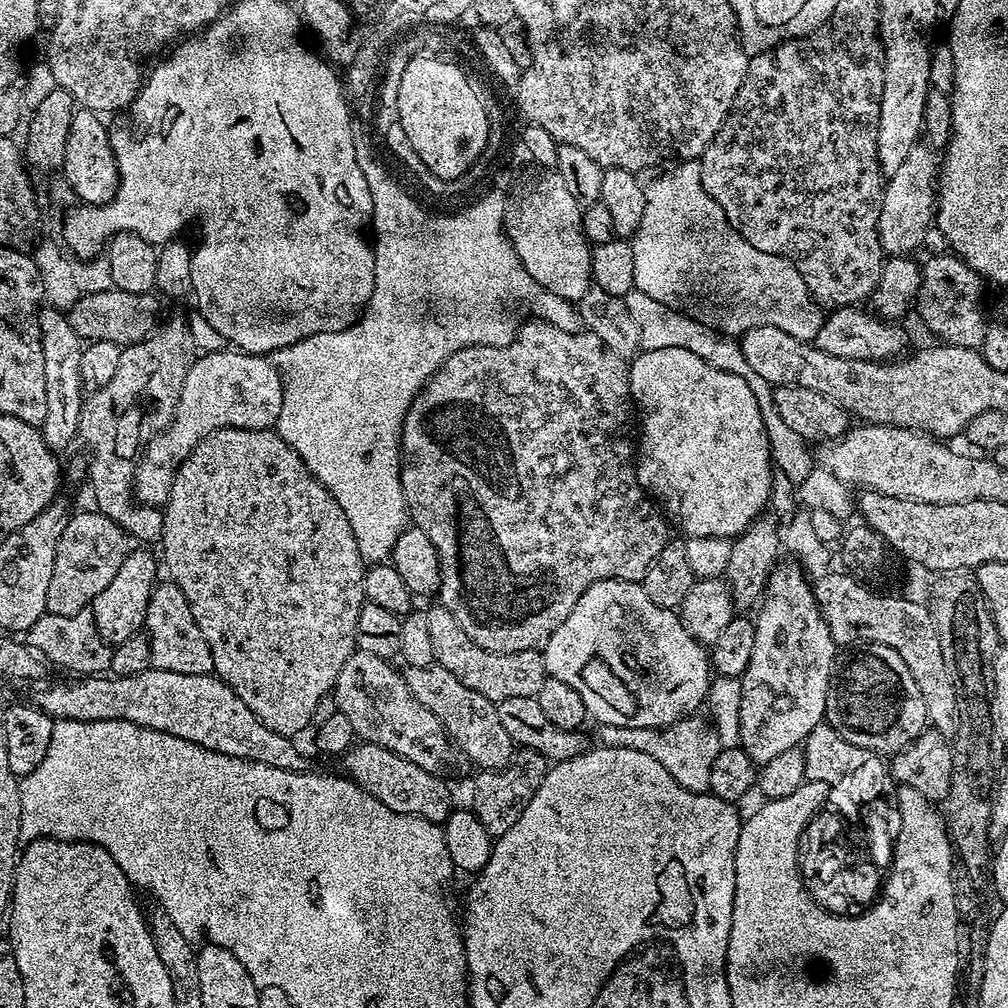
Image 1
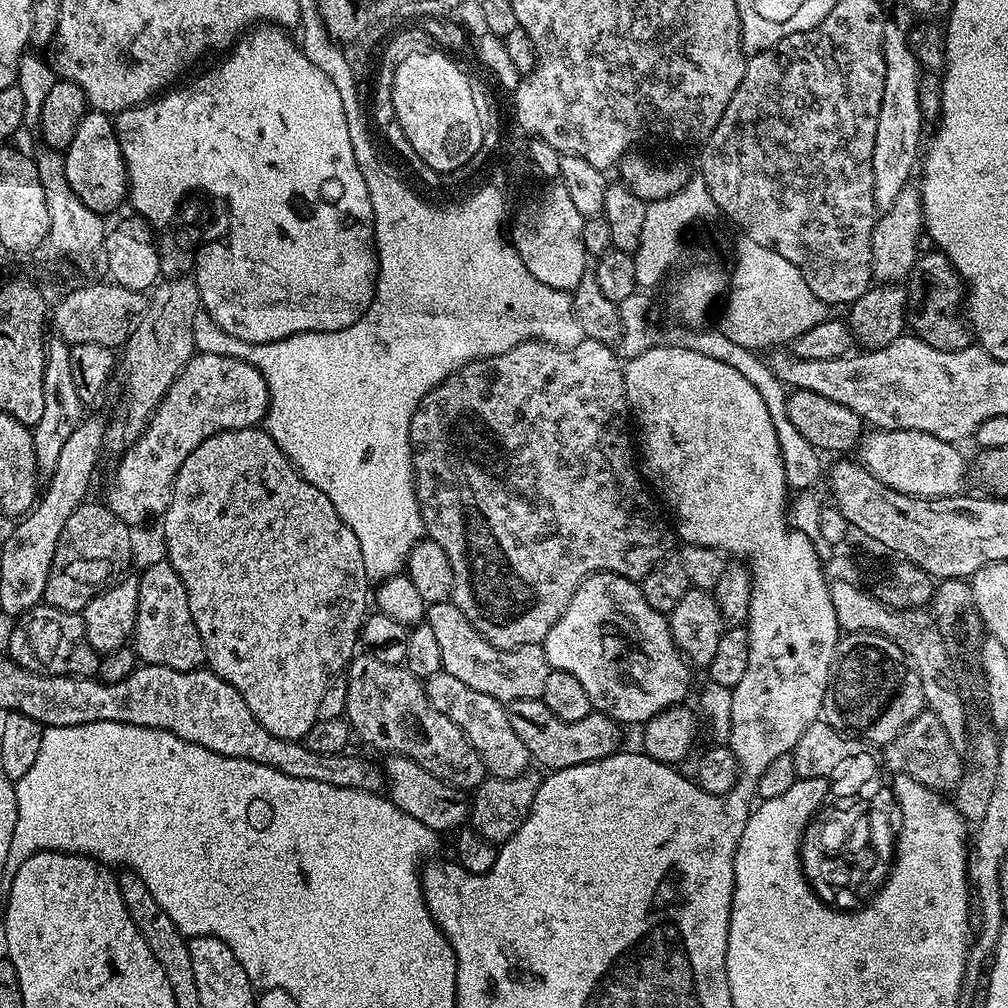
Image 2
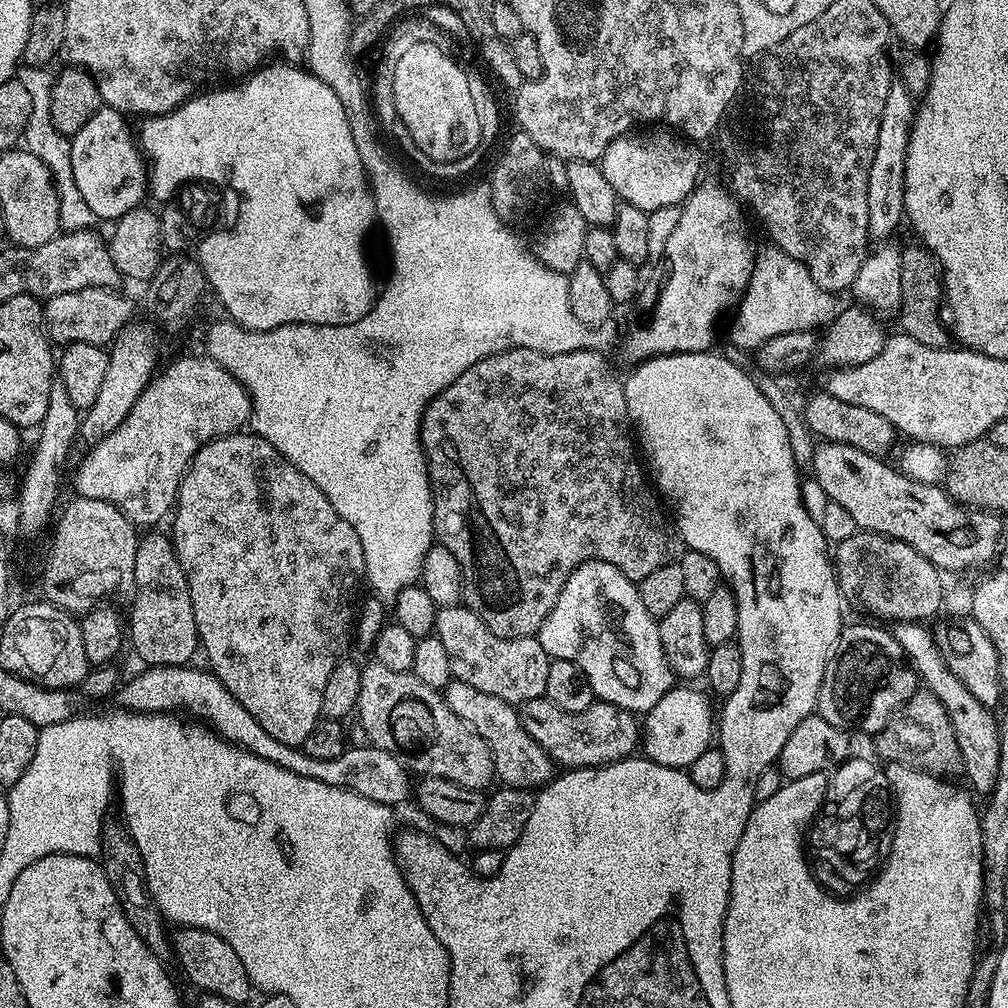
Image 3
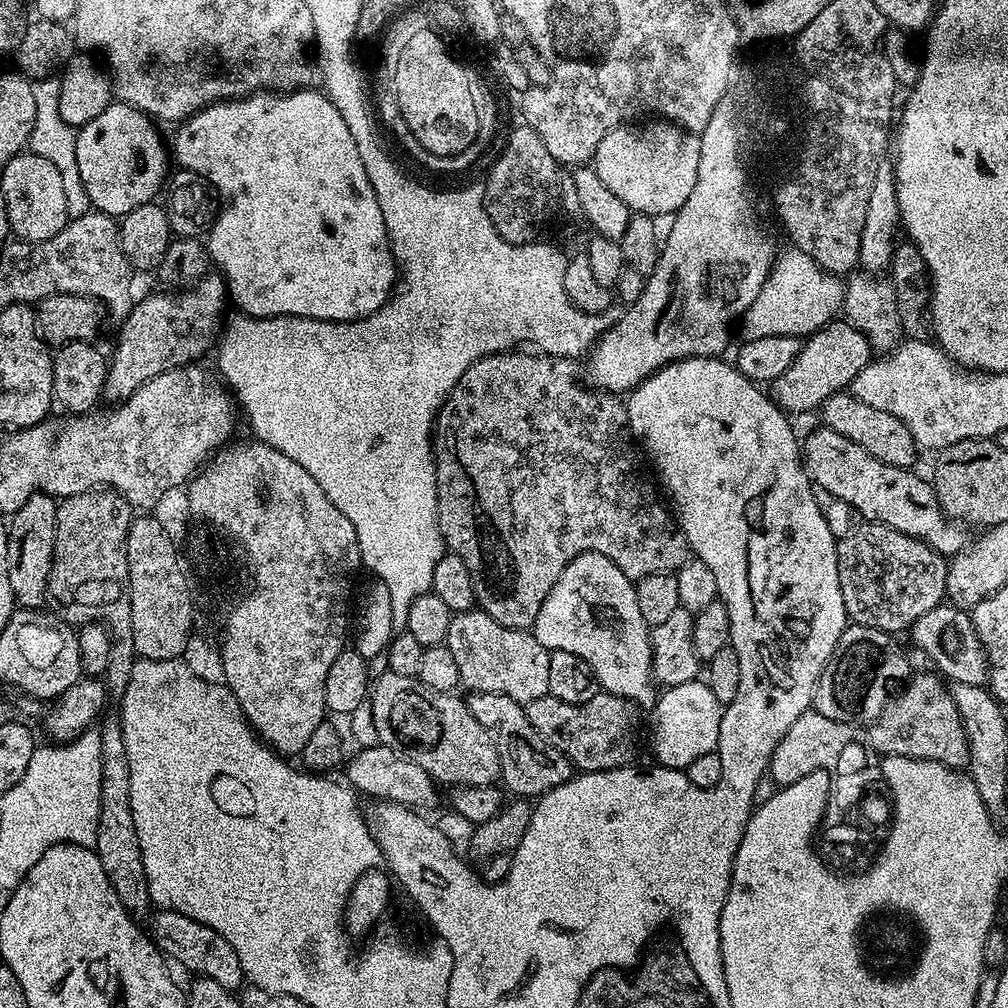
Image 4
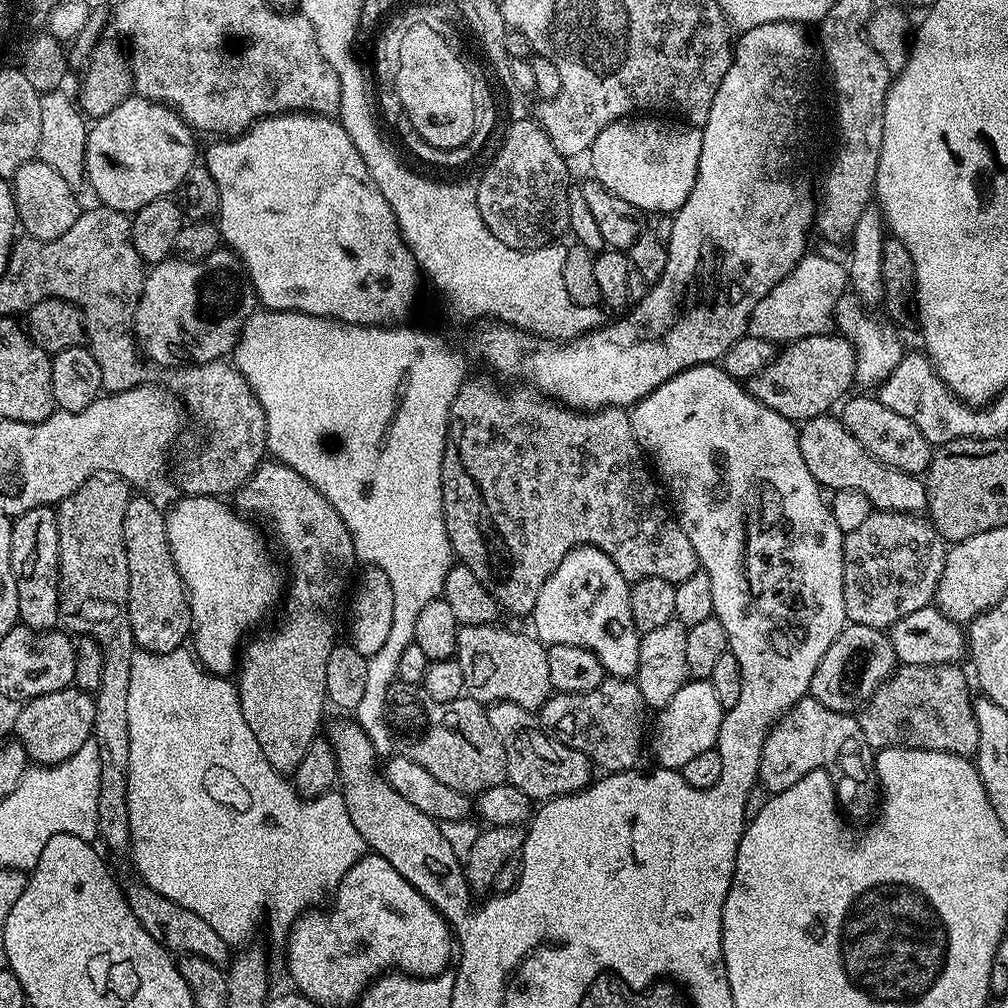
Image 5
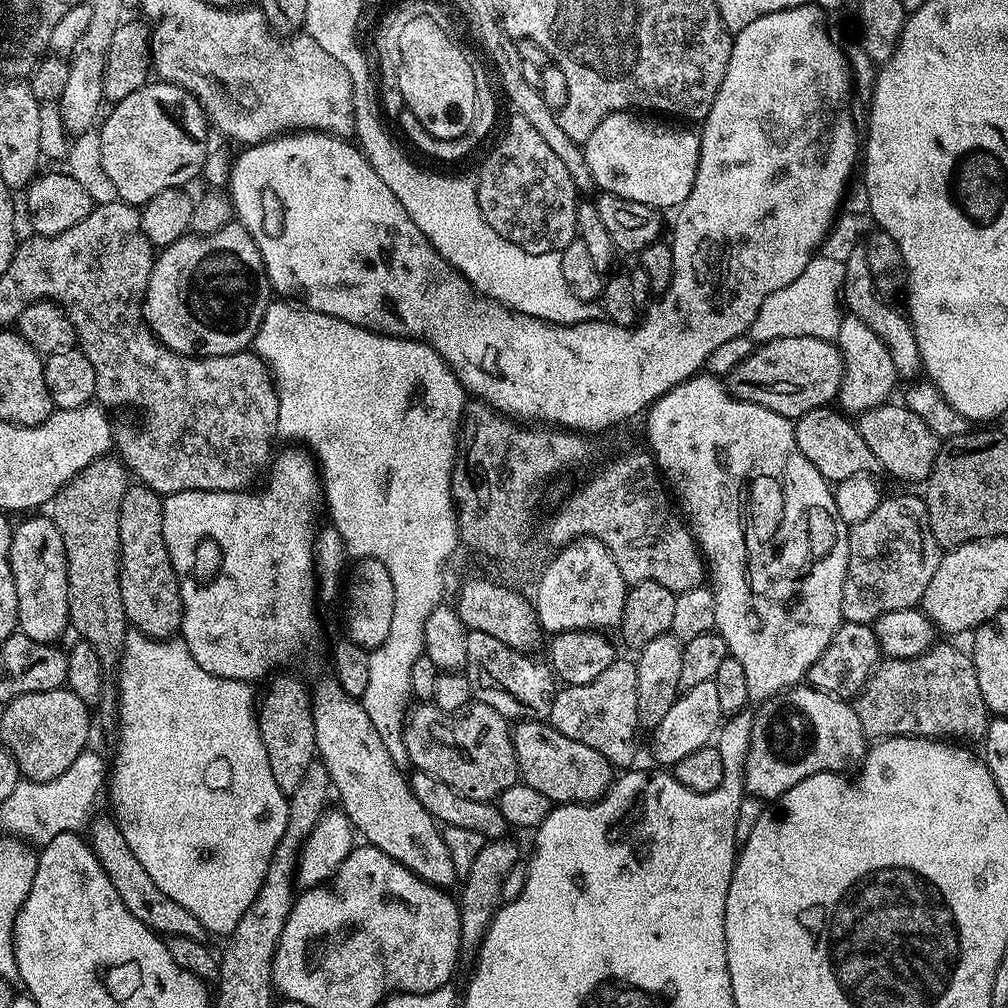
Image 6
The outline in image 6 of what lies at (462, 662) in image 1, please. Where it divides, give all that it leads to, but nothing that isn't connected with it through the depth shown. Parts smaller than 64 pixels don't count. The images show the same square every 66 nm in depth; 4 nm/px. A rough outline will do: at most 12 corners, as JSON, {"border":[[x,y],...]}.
{"border":[[469,632],[462,671],[509,721],[547,721],[558,681],[543,659]]}

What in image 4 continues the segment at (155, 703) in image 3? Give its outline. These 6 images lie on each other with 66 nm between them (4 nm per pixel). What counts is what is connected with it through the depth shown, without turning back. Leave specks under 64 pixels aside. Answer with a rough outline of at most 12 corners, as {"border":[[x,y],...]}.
{"border":[[385,744],[346,764],[361,797],[417,810],[442,796],[422,766]]}

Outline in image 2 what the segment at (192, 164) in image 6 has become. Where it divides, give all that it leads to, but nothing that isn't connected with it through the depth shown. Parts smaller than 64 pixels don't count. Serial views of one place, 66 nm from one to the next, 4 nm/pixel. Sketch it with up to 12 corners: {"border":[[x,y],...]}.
{"border":[[85,111],[63,153],[89,210],[129,199],[128,168],[109,113]]}

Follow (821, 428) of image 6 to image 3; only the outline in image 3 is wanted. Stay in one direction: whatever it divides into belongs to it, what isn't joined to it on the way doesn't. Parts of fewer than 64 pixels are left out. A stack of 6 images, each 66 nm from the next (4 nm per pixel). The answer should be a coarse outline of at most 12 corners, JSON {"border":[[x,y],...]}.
{"border":[[820,442],[810,471],[857,529],[941,573],[992,560],[999,515]]}

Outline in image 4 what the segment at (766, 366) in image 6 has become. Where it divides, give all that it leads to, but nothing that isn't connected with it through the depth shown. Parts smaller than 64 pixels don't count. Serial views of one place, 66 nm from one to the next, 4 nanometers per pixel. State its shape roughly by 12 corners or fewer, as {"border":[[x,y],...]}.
{"border":[[837,318],[803,341],[771,399],[788,414],[823,409],[873,359]]}

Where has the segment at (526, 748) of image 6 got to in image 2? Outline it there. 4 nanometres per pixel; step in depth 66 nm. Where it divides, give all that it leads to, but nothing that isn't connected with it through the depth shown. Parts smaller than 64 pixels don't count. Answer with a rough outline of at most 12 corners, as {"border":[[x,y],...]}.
{"border":[[454,674],[427,677],[434,710],[464,731],[489,777],[529,771],[508,709]]}

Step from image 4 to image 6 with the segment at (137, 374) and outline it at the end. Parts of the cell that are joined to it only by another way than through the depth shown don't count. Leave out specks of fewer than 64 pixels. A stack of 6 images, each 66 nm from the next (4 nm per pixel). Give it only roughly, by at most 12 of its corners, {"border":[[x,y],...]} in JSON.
{"border":[[239,222],[152,261],[142,315],[183,356],[245,351],[273,296]]}

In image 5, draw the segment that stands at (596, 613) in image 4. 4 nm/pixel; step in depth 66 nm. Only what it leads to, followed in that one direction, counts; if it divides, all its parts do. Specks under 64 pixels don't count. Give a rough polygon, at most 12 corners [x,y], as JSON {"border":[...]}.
{"border":[[572,548],[530,614],[541,644],[582,646],[635,677],[630,582]]}

